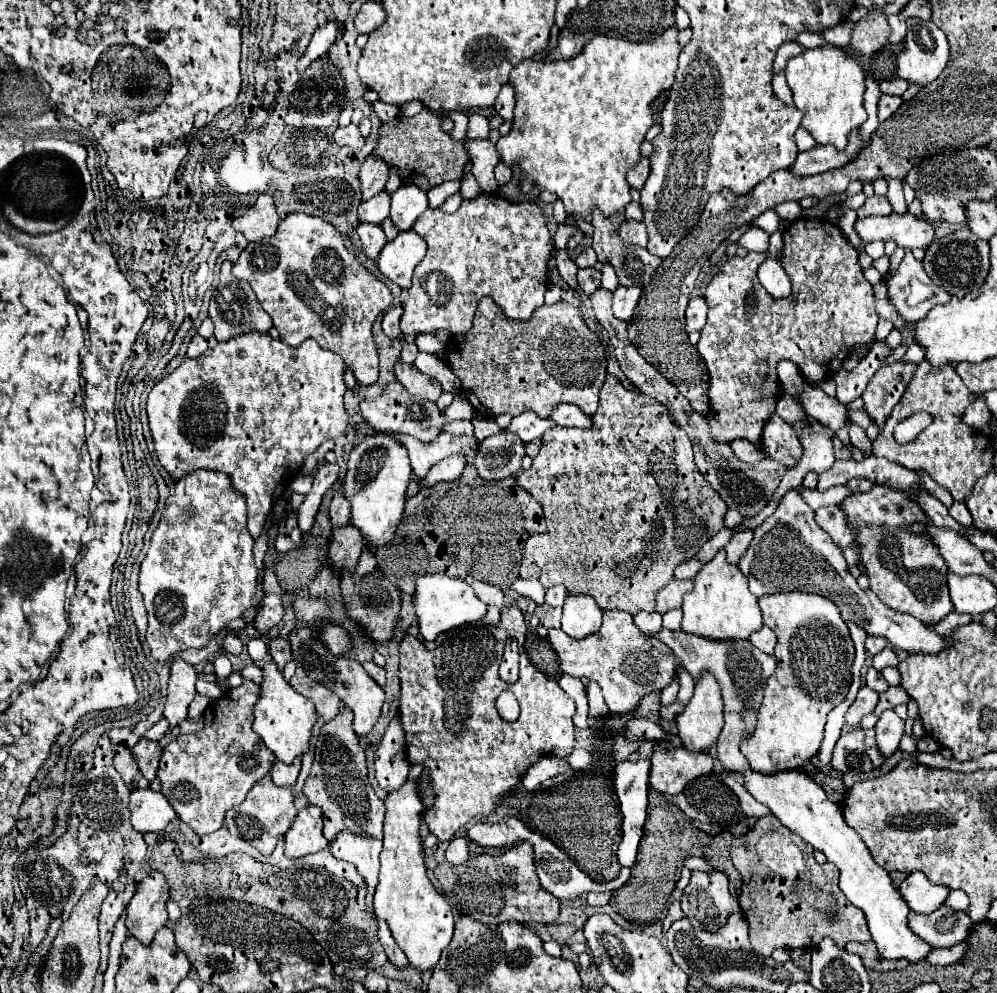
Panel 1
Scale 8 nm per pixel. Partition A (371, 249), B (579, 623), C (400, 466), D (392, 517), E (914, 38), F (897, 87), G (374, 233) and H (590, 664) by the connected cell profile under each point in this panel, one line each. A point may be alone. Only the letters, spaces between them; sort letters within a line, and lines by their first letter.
A G
B
C D
E
F
H

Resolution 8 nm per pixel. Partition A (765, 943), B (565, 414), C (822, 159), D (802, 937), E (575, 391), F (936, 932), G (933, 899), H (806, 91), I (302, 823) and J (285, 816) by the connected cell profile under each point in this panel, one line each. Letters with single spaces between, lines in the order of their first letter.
A D
B
C
E
F
G
H
I
J

